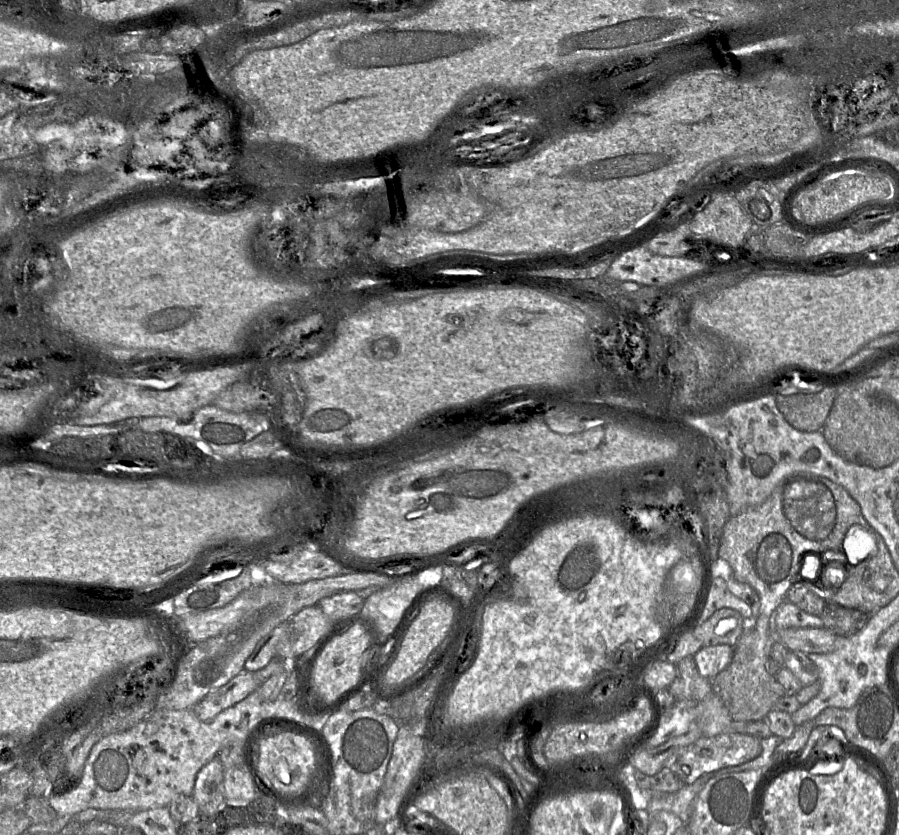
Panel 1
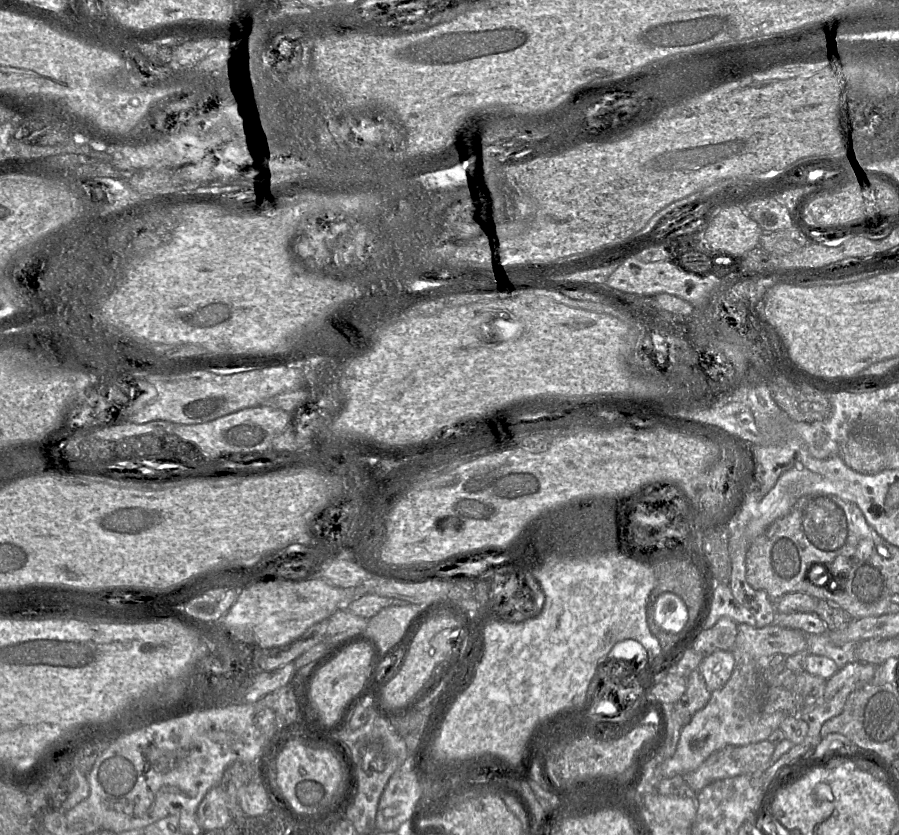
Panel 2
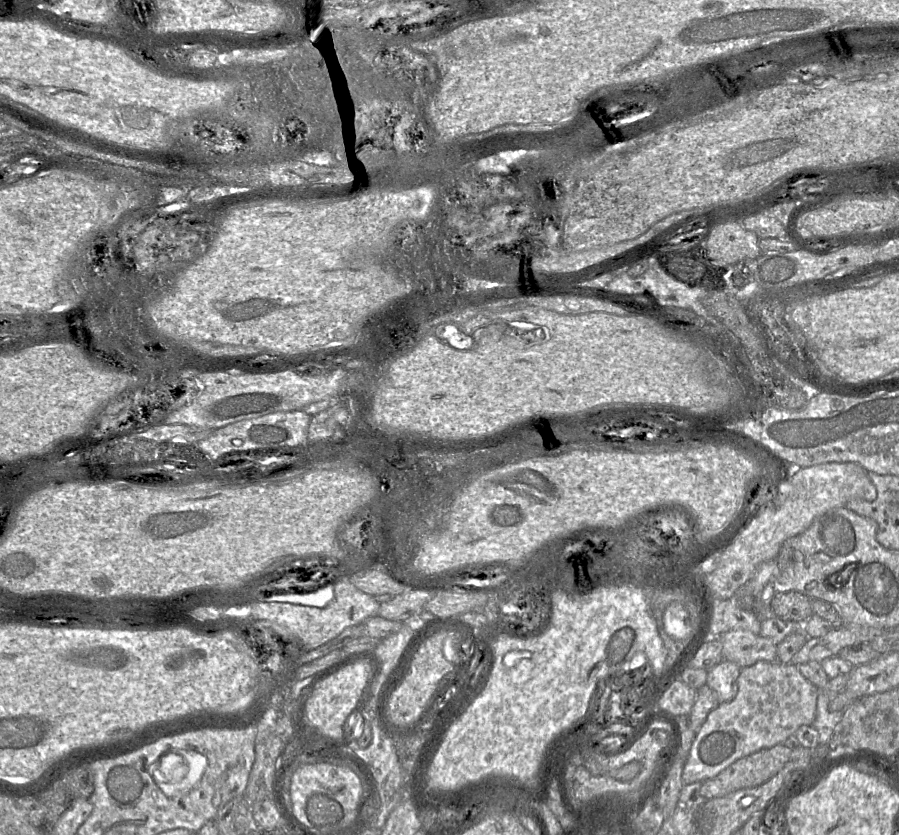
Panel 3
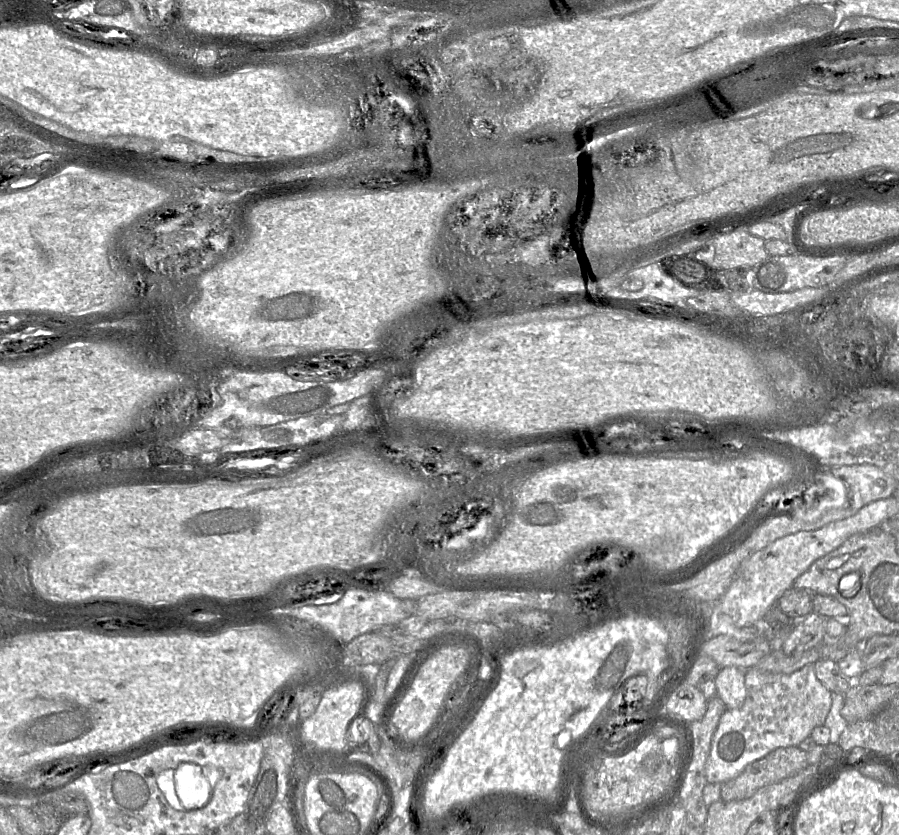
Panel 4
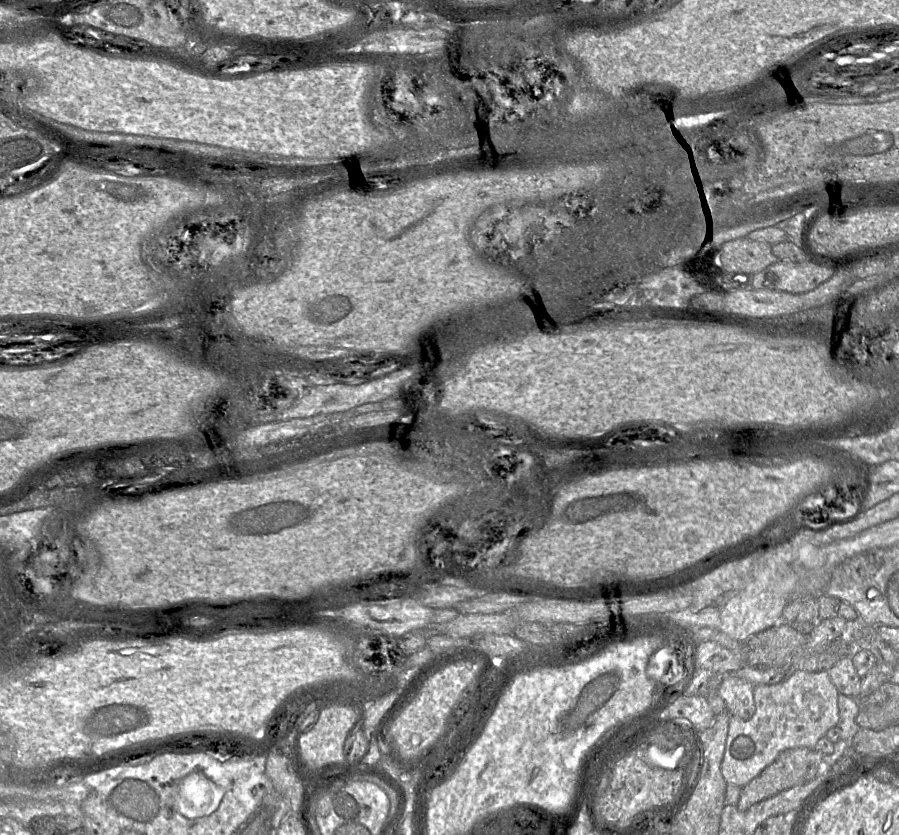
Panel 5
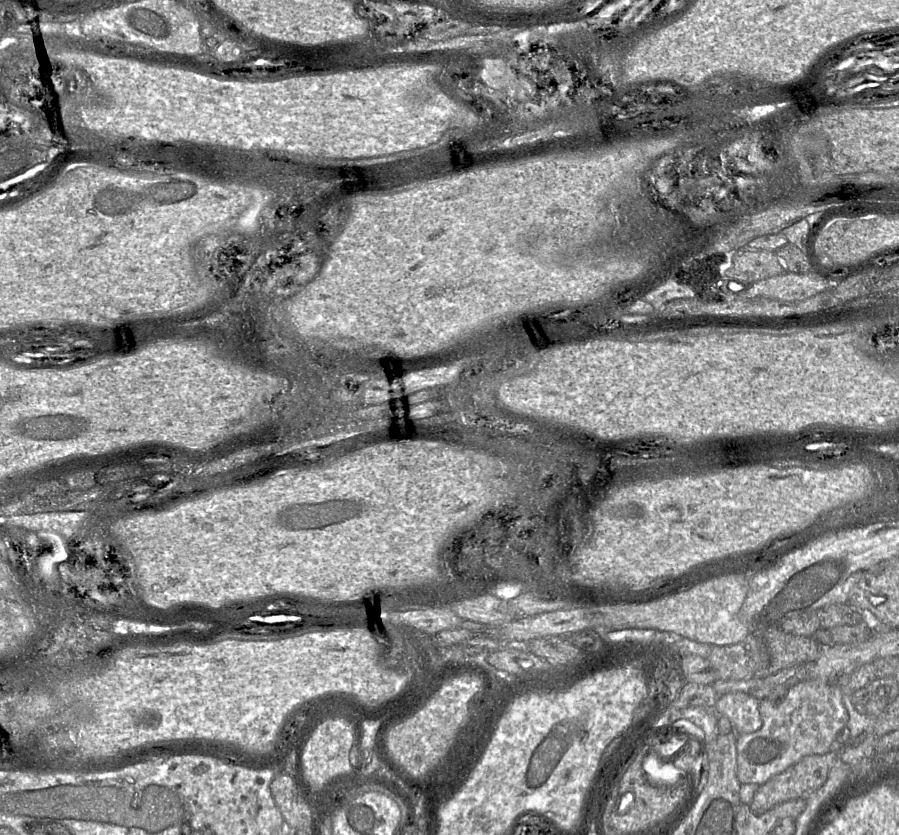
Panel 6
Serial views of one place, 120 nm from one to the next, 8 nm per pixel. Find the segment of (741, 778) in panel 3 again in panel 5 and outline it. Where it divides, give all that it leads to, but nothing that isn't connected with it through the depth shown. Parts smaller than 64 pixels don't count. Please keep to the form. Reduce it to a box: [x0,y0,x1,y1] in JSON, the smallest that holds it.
[737,748,823,810]

